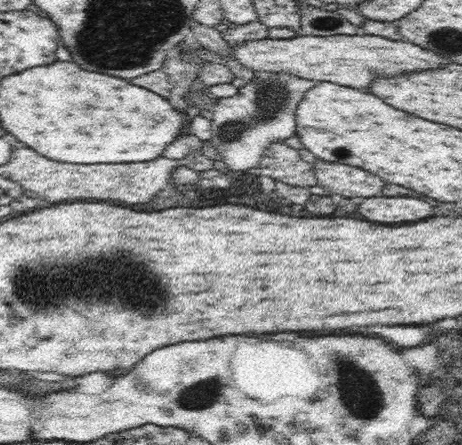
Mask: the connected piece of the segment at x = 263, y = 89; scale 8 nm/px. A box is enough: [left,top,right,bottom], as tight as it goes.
[211,71,314,170]

